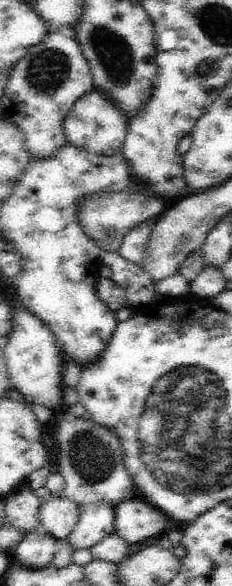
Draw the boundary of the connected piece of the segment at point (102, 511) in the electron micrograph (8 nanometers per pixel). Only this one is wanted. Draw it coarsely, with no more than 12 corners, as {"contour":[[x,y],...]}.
{"contour":[[119,502],[82,505],[69,539],[93,551],[116,532]]}

